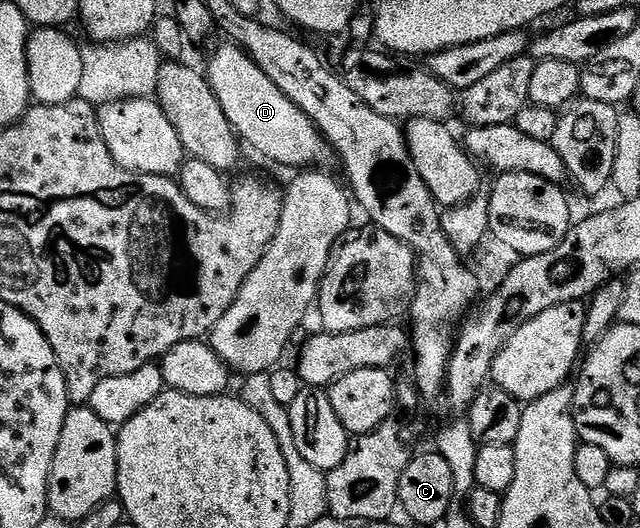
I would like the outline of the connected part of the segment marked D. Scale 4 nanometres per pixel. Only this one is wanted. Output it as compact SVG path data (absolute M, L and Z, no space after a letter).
M224 44L209 58L207 77L227 120L246 143L250 142L259 153L281 166L313 168L325 158L327 143L320 130L263 72L249 59L242 47Z

